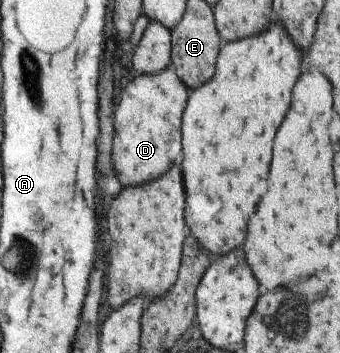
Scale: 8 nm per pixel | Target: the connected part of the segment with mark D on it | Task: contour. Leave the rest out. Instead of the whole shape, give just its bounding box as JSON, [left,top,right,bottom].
[110,68,186,187]

